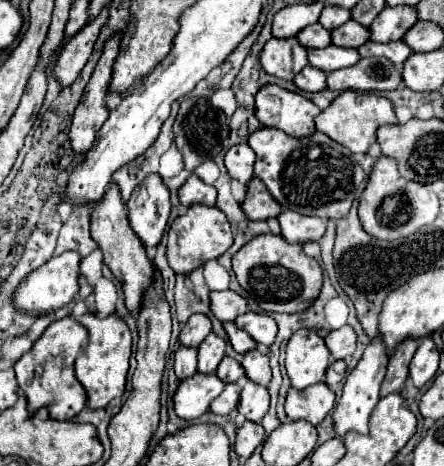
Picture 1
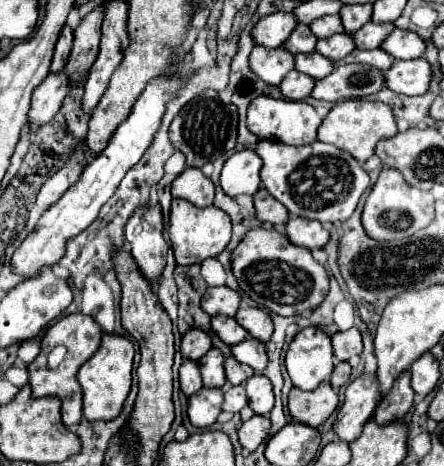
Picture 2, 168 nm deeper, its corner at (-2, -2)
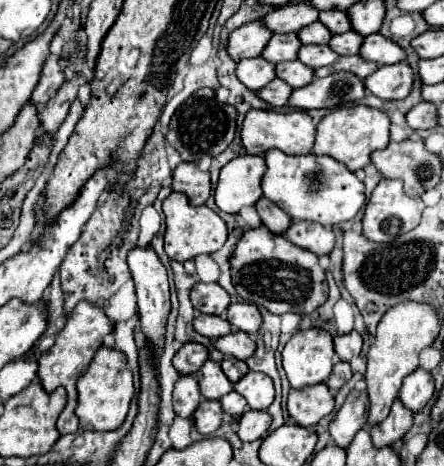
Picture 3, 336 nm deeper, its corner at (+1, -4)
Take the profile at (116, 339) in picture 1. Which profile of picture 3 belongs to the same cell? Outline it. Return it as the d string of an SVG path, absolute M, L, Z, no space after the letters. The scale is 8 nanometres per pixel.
M101 346L89 366L89 370L77 380L77 408L75 416L79 418L81 430L115 430L123 424L131 398L135 394L133 374L127 370L127 358L119 350Z

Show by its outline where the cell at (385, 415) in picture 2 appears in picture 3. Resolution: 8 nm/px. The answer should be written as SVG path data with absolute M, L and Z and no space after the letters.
M395 400L387 420L383 420L377 426L371 426L371 438L373 438L375 448L393 446L411 430L411 426L413 426L413 412L409 412L401 404L401 400Z

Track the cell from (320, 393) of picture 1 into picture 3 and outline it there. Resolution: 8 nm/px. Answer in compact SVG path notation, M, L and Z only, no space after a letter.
M325 384L307 386L303 390L291 388L289 392L289 400L287 400L289 416L303 428L315 426L321 418L333 412L333 408L335 408L335 400Z

